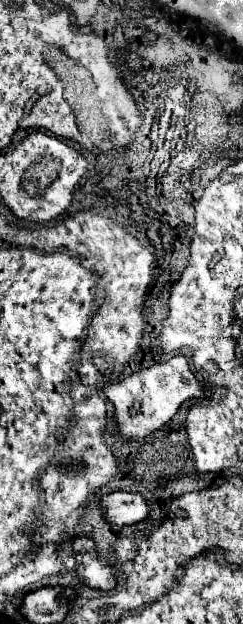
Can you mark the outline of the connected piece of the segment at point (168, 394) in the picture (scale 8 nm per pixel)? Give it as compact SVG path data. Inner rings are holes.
M176 355L162 365L142 369L118 383L104 385L104 395L114 405L114 419L122 437L142 439L156 433L166 421L170 421L184 401L202 399L204 391L200 389L194 373L188 369L188 361L182 355Z

